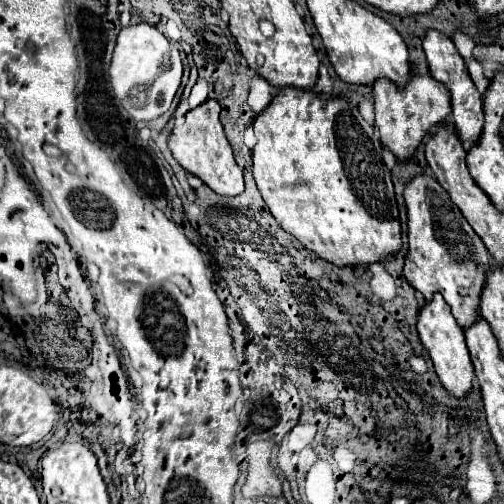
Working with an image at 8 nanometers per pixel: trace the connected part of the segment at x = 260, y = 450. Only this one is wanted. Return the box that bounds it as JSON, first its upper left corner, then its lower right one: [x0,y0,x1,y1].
[242,442,282,498]

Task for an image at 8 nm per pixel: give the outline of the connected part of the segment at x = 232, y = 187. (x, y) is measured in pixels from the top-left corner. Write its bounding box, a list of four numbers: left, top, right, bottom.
[168,100,244,196]

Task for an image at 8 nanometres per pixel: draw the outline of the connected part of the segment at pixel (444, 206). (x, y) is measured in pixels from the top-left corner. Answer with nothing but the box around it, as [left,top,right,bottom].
[404,178,494,330]

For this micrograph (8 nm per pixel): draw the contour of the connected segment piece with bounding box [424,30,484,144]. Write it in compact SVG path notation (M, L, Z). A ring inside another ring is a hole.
M428 30L426 38L424 38L424 52L426 52L426 60L428 60L428 68L434 80L442 82L448 92L450 92L450 106L452 106L452 124L456 128L456 134L462 142L472 142L476 144L480 134L482 134L482 124L484 124L484 110L482 110L482 96L478 94L466 64L462 60L462 56L458 54L454 42L444 36L442 32L436 30Z

